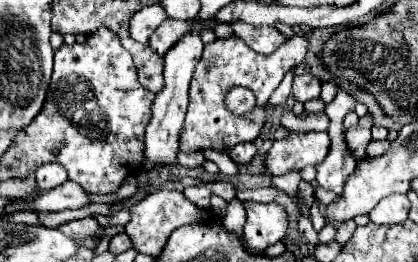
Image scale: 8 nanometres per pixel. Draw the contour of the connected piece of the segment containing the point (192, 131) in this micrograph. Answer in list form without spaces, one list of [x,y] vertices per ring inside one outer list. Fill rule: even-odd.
[[[238,36],[206,44],[204,54],[190,82],[190,104],[188,104],[184,128],[180,132],[180,150],[182,152],[198,152],[198,150],[228,152],[240,142],[256,140],[266,122],[264,106],[268,98],[280,86],[284,74],[304,60],[306,50],[308,50],[308,40],[304,36],[294,36],[286,40],[278,50],[274,50],[268,56],[254,52]],[[232,86],[246,86],[256,94],[258,104],[252,114],[236,116],[226,110],[224,98]]]

